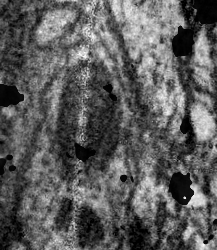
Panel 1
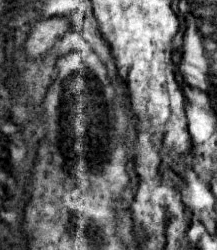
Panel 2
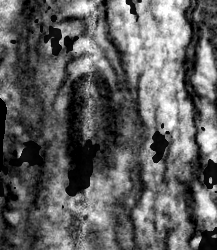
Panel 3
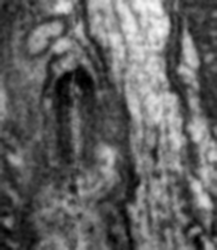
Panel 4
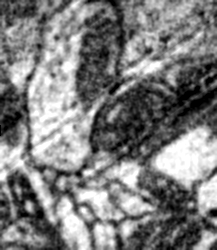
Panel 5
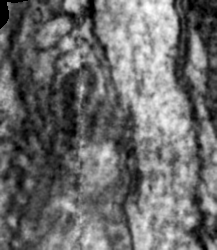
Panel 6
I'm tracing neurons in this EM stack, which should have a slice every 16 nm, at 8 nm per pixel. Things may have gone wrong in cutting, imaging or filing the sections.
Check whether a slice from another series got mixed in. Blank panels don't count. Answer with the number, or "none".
5

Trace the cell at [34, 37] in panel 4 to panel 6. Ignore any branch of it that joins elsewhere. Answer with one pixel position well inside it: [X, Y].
[51, 32]

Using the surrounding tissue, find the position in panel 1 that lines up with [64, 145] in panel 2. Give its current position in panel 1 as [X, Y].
[65, 134]

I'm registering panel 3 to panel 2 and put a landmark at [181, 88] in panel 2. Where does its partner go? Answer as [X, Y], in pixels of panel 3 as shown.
[190, 97]

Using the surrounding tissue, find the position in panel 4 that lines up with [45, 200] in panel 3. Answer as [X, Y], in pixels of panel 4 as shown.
[38, 201]

